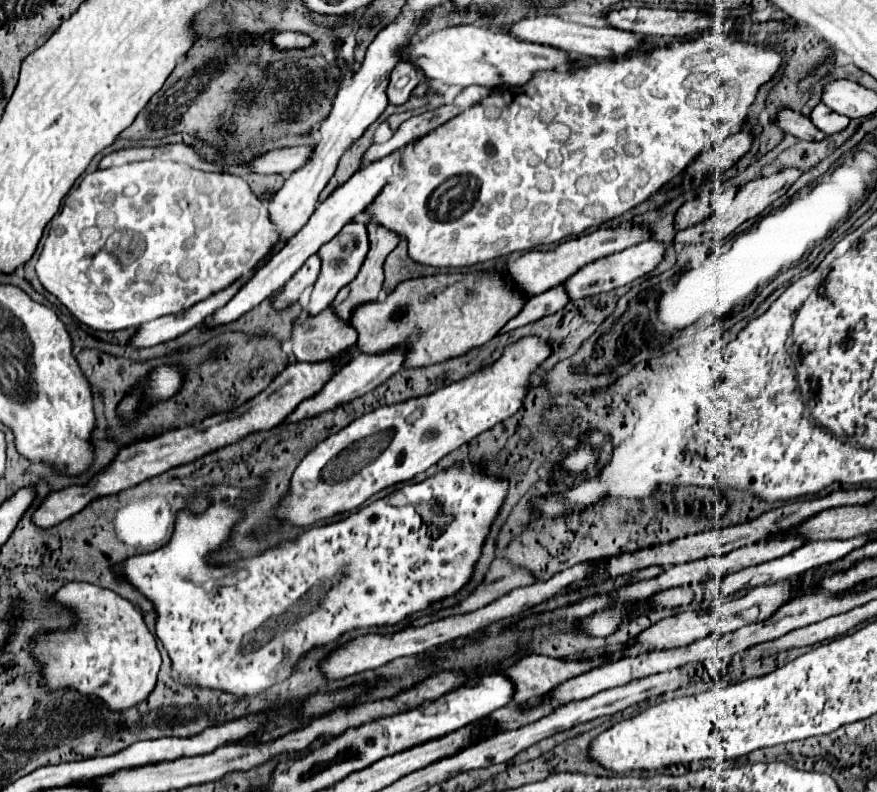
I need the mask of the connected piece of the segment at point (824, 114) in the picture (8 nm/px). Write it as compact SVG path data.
M818 104L818 106L812 110L810 120L814 122L814 126L818 126L818 128L820 128L822 132L826 132L828 136L846 130L848 124L850 124L850 118L848 118L848 116L842 116L842 114L838 114L838 112L830 110L826 104Z

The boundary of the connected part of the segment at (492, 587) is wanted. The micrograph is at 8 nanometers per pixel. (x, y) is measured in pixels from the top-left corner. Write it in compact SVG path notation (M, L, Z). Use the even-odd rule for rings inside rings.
M496 556L482 580L482 584L478 584L460 604L440 610L432 616L422 616L418 620L414 620L410 626L424 626L436 618L444 618L444 616L456 616L456 614L466 614L470 610L478 610L490 602L494 602L496 598L504 596L506 592L518 588L518 586L528 586L534 582L534 576L526 576L526 572L510 572L510 568L506 568L506 560L502 560L502 556Z

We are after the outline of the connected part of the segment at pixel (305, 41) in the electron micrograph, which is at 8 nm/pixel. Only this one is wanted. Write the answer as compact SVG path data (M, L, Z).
M276 30L272 32L272 44L276 50L286 52L286 50L296 50L296 48L310 48L314 46L314 38L302 32L292 32L292 30Z

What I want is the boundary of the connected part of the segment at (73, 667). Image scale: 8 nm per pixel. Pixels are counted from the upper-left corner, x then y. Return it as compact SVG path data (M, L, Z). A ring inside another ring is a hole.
M66 584L58 590L56 600L78 614L78 628L40 636L32 642L34 654L46 664L46 690L70 686L82 694L102 698L110 710L140 704L152 692L162 664L156 638L148 632L142 614L112 590L92 584Z

